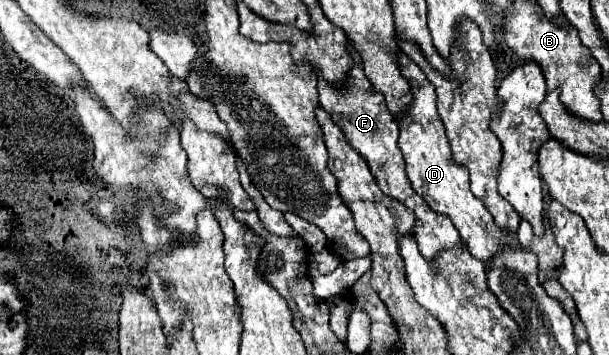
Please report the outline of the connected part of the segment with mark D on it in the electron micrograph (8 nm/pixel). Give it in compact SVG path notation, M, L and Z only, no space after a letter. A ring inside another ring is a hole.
M399 52L399 70L405 76L405 80L411 86L413 92L413 100L409 102L403 118L397 120L399 124L399 148L403 150L403 160L405 160L405 170L407 170L407 178L413 186L413 190L429 204L431 210L445 214L453 220L455 228L459 230L461 238L465 238L465 244L469 246L469 252L489 264L493 254L497 254L501 248L519 244L515 234L509 234L505 230L501 230L499 226L495 226L493 216L489 214L489 210L485 208L485 204L473 196L471 188L469 188L469 172L455 164L451 158L451 148L445 136L445 128L443 122L437 114L435 108L435 88L433 84L425 78L425 74L421 72L421 68L409 60L403 52Z

